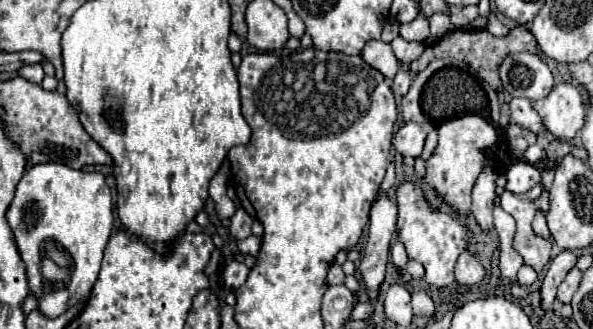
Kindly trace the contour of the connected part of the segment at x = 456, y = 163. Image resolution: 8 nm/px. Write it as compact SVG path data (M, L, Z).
M465 115L445 121L439 127L439 143L433 155L425 161L425 179L441 197L445 197L459 213L467 213L471 207L471 189L485 165L485 149L497 141L497 133L491 123L479 115Z

